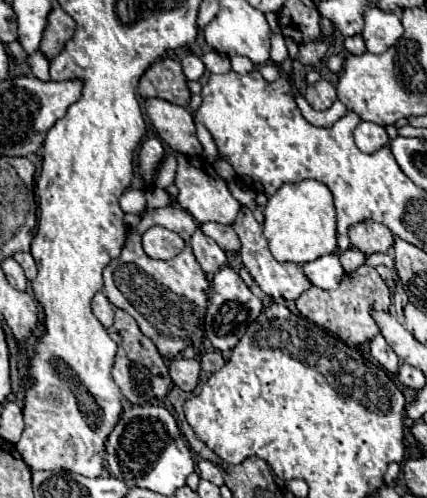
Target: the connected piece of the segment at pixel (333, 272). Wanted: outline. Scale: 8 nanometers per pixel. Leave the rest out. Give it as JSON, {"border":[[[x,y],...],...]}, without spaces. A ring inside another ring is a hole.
{"border":[[[334,253],[318,257],[316,261],[304,263],[302,271],[310,279],[310,283],[320,287],[320,289],[334,289],[334,287],[338,287],[340,279],[344,275],[344,269],[342,269],[342,265],[338,261],[338,255],[334,255]]]}

